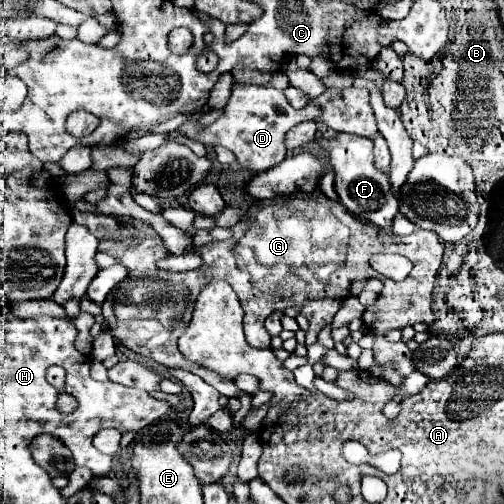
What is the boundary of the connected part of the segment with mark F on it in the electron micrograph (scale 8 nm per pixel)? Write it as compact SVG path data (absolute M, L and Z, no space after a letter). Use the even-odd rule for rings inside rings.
M337 133L333 139L317 135L317 141L321 143L321 149L329 155L329 163L335 171L335 191L345 209L349 213L355 213L361 221L373 223L375 227L381 229L391 227L391 221L399 211L399 203L397 197L393 195L389 177L385 173L379 173L379 169L375 169L373 141L367 137L347 133Z

